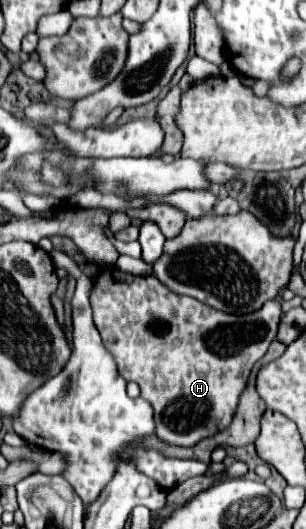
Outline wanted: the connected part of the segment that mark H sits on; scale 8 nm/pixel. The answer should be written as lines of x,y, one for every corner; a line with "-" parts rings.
104,267
102,273
98,275
98,281
94,283
94,289
92,289
92,311
94,311
94,323
104,339
104,345
106,349
112,353
116,365
118,365
118,373
120,377
124,377
126,381
136,381
138,387
140,387
140,395
152,405
154,409
154,423
156,423
156,435
158,439
166,441
166,443
172,443
172,445
196,445
196,441
204,439
204,437
210,437
212,433
224,429
230,425
232,421
232,415
234,415
234,409
238,405
238,399
240,399
240,393
244,391
246,387
246,379
250,375
250,369
254,367
254,363
268,351
268,345
272,343
272,339
276,337
276,329
278,329
278,321
280,321
280,315
282,315
282,309
280,309
280,303
278,301
268,301
264,303
262,309
254,311
254,313
248,313
248,315
232,315
232,313
224,313
224,311
218,311
218,309
212,309
204,303
200,303
198,299
192,299
192,297
182,297
182,295
176,295
176,293
170,293
168,287
164,287
154,275
148,275
148,277
140,277
140,275
130,275
130,273
122,273
118,271
116,267

